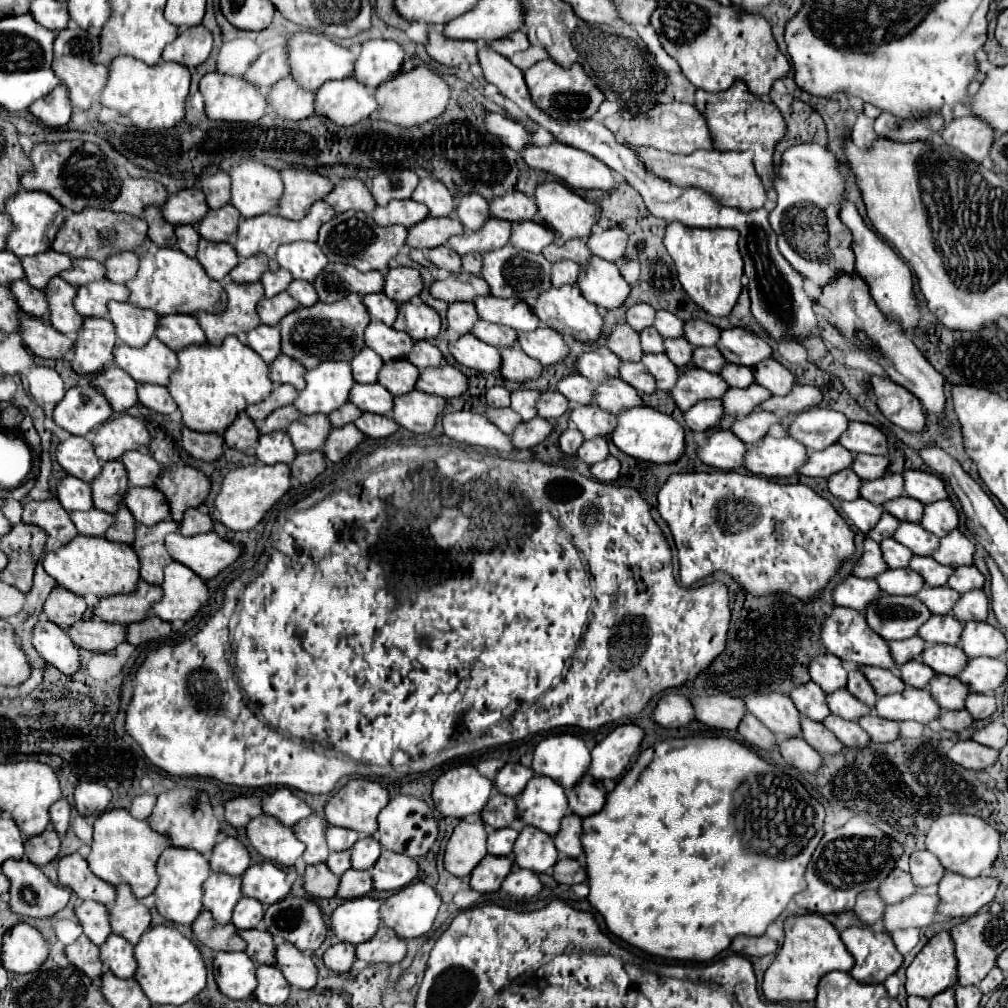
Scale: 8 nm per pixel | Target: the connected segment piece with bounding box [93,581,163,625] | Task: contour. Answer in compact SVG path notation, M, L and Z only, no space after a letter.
M137 581L135 591L131 591L129 595L101 597L99 603L93 607L93 615L103 621L109 621L109 623L115 621L121 625L141 621L145 619L151 605L161 599L161 595L163 591L159 585Z

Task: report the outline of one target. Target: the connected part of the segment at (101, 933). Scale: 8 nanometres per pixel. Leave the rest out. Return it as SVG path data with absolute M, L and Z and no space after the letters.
M83 901L75 907L75 915L83 925L83 933L97 945L103 945L113 933L109 927L109 909L101 903Z

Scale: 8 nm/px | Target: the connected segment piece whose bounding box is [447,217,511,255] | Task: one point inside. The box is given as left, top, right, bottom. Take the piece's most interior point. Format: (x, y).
(495, 233)

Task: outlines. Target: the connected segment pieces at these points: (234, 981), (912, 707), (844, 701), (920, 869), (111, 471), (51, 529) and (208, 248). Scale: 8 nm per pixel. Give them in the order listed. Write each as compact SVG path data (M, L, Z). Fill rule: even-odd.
M217 953L213 959L219 991L229 999L249 999L257 987L257 965L245 953Z
M905 687L901 693L889 693L877 699L875 713L885 719L893 721L917 721L917 723L929 723L937 719L941 709L937 703L933 703L933 697L927 689L913 689Z
M847 687L829 693L827 695L827 705L829 705L831 713L835 713L843 719L855 719L855 717L861 717L861 715L869 713L869 709L847 691Z
M929 851L911 853L909 867L911 867L909 873L911 873L911 877L913 877L917 887L937 885L945 875L945 867L941 867L939 859L933 857Z
M107 461L101 473L97 475L97 479L93 479L91 483L91 495L93 495L95 507L107 513L115 513L127 487L129 487L129 481L127 481L127 471L123 463Z
M55 497L45 501L29 501L23 509L23 523L39 525L49 537L67 543L77 535L75 525L69 519L69 513L57 503Z
M201 239L197 249L197 261L203 265L205 273L211 279L223 281L229 275L229 271L237 265L239 257L229 243L211 243Z

